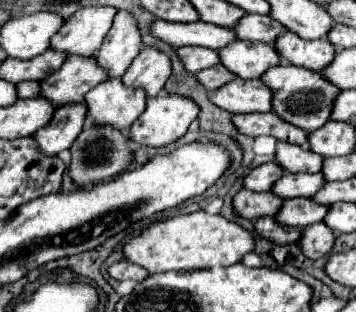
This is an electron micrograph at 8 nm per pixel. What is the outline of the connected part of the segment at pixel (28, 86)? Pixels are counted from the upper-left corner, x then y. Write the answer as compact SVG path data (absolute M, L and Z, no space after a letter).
M36 80L16 84L20 98L34 98L34 96L38 96L38 84L40 84L40 82L36 82Z

